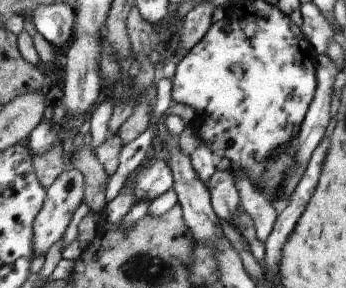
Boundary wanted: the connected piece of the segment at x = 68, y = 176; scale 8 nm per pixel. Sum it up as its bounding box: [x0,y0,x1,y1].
[34,167,85,257]

